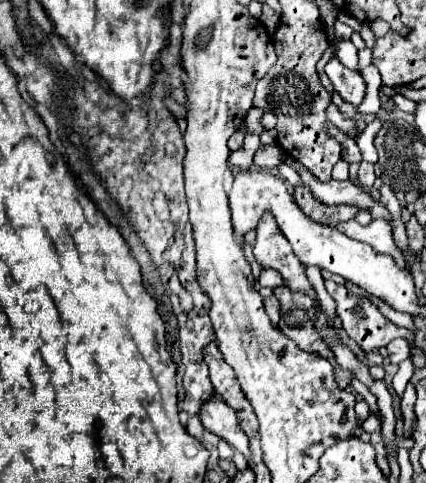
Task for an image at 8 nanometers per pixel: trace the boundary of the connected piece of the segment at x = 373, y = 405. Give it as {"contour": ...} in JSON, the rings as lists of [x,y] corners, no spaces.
{"contour":[[[353,379],[351,381],[351,386],[365,399],[370,410],[373,413],[376,413],[376,415],[378,415],[378,417],[381,418],[382,416],[380,415],[376,398],[374,397],[374,395],[372,395],[372,393],[370,393],[368,387],[366,387],[366,385],[364,385],[362,382],[358,381],[357,379]]]}

